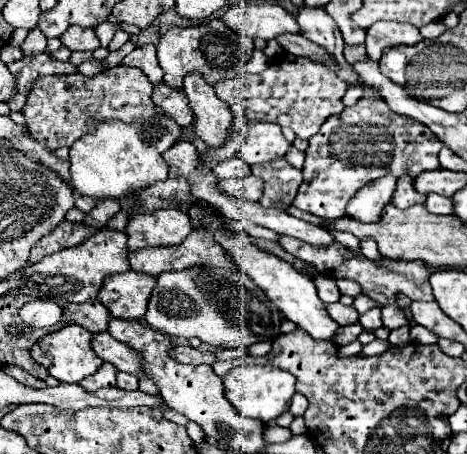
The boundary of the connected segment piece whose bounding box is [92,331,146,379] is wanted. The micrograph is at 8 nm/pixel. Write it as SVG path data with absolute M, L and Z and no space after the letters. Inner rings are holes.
M108 331L94 335L94 339L92 339L92 349L94 349L94 353L96 353L100 359L112 363L118 371L132 373L132 375L138 377L138 379L142 379L142 377L146 375L146 373L142 371L142 369L144 369L144 367L142 367L142 355L140 355L136 349L132 349L130 345L126 345L126 343L122 343L122 341L116 341Z

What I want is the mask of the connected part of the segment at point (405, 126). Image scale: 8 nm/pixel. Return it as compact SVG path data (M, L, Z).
M364 93L356 105L352 107L344 107L342 113L328 117L326 123L322 125L322 129L308 141L308 149L306 149L306 161L304 161L304 181L298 189L296 199L292 201L294 207L308 211L312 215L318 217L326 217L326 219L336 219L342 217L346 213L346 205L348 201L370 181L382 177L382 173L386 169L390 169L392 175L400 177L402 173L412 173L414 177L420 175L422 171L428 169L438 169L438 151L444 147L442 141L438 141L438 137L434 137L434 133L430 133L430 129L426 129L426 125L422 125L416 119L404 117L404 115L396 115L394 111L390 111L388 107L376 107L374 103L380 105L380 97Z

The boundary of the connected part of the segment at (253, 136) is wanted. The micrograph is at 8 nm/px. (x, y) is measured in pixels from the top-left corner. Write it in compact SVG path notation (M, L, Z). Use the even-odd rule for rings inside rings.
M256 121L250 123L244 133L244 145L240 149L240 157L248 165L276 161L276 159L284 159L290 147L292 145L284 139L278 125Z

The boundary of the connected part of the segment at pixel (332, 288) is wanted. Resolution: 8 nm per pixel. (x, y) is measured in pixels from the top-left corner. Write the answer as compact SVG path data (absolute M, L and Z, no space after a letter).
M318 275L318 277L314 277L314 283L316 283L318 295L320 295L320 299L324 303L334 303L334 301L340 299L340 291L338 291L334 279L328 279L324 275Z

